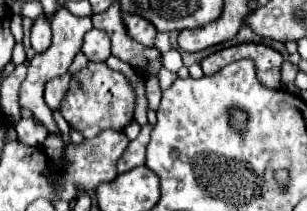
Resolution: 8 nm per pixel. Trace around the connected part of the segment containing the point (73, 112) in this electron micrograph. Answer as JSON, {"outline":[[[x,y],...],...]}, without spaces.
{"outline":[[[89,63],[83,71],[71,75],[71,85],[63,101],[61,113],[65,121],[77,129],[85,139],[97,137],[103,129],[123,131],[133,119],[135,89],[123,73],[111,71],[105,63]]]}

